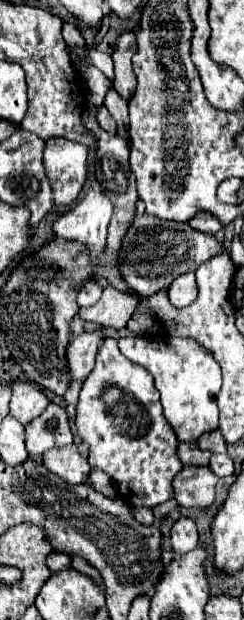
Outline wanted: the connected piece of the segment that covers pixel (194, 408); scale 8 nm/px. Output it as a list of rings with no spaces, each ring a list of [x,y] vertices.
[[[126,335],[118,339],[118,349],[130,361],[148,369],[162,395],[164,415],[174,429],[178,441],[196,441],[202,433],[218,427],[216,393],[222,385],[222,373],[212,355],[208,355],[196,341],[182,337],[146,337]]]

